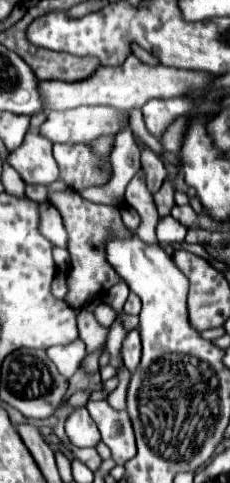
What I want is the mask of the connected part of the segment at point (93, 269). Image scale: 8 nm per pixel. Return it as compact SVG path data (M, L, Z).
M71 190L63 192L53 192L49 194L49 202L61 212L63 224L69 232L69 254L71 254L71 272L67 276L67 304L71 308L81 308L83 302L89 296L101 296L105 294L113 284L117 284L121 278L119 274L107 264L105 260L105 242L111 238L111 234L125 234L119 210L113 206L103 206L103 204L93 204Z

